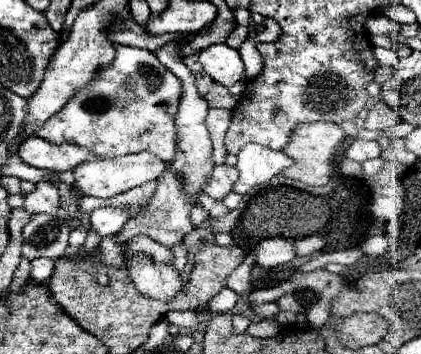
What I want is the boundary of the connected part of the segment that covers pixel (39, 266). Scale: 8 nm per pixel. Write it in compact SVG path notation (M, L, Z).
M38 258L38 260L32 260L30 264L32 264L32 278L38 284L46 282L54 270L54 260L50 260L50 258Z

